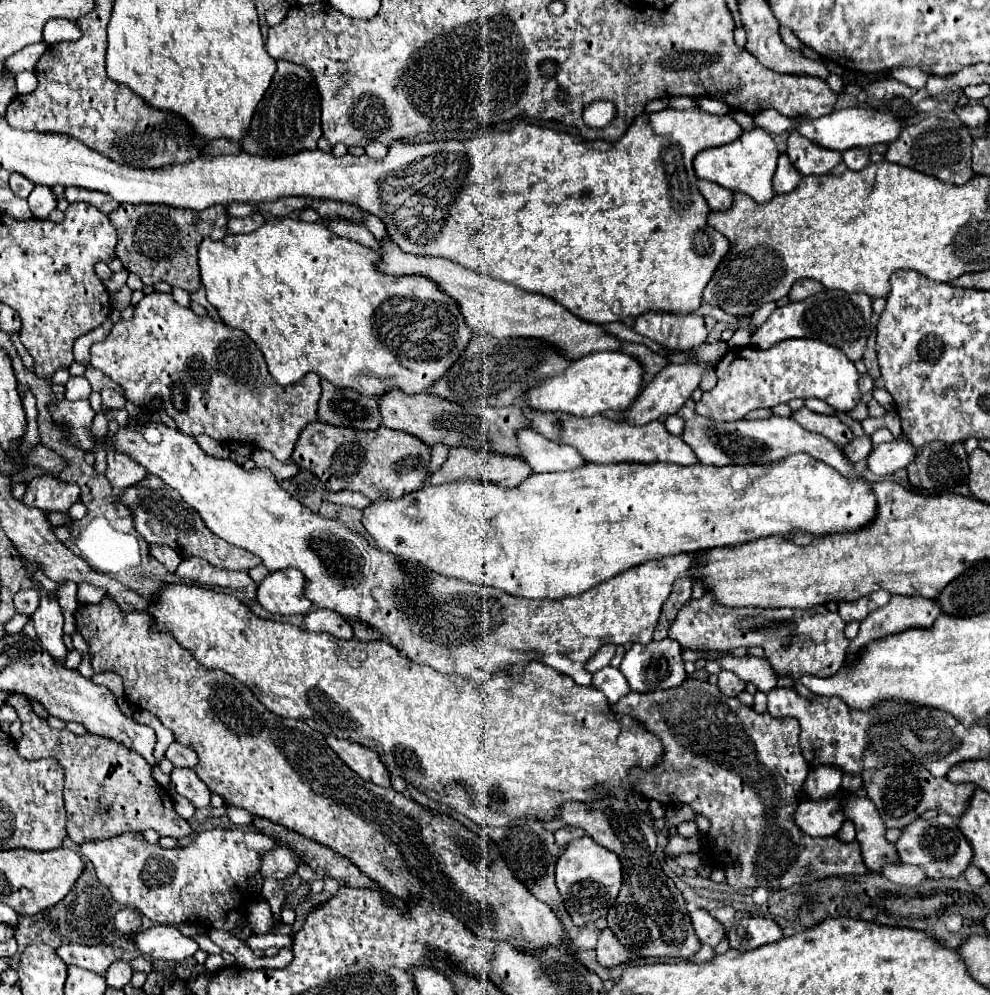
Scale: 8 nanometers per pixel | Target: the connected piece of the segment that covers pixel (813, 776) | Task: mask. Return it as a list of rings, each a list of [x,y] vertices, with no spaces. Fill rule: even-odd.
[[[818,765],[810,769],[808,779],[804,783],[804,791],[810,799],[824,799],[840,789],[840,781],[842,769],[836,769],[836,765]]]

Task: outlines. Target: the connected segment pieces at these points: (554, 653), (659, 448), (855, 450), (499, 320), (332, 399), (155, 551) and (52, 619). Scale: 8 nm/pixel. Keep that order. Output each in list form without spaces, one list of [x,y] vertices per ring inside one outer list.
[[[148,421],[138,427],[120,427],[116,433],[108,433],[102,439],[104,449],[116,449],[116,453],[128,453],[132,461],[140,461],[144,469],[160,477],[168,487],[176,489],[182,499],[194,507],[208,529],[228,543],[248,549],[262,559],[270,571],[294,567],[304,573],[310,581],[306,587],[306,597],[316,603],[320,609],[338,611],[342,617],[360,619],[388,637],[388,643],[398,647],[402,655],[410,657],[414,663],[426,663],[442,673],[458,673],[472,679],[476,685],[488,681],[500,665],[514,665],[514,679],[520,679],[522,667],[538,659],[546,665],[552,665],[556,671],[572,677],[578,685],[590,687],[592,675],[584,671],[584,663],[604,645],[624,645],[624,643],[648,643],[652,641],[652,631],[658,623],[660,609],[668,599],[678,577],[686,575],[694,563],[694,553],[672,555],[656,561],[628,569],[622,575],[612,577],[606,583],[600,583],[576,597],[562,597],[560,601],[532,601],[508,595],[494,587],[482,587],[476,583],[444,577],[438,573],[428,573],[426,587],[420,587],[410,579],[398,563],[398,557],[382,553],[372,547],[362,535],[350,531],[340,521],[324,519],[308,511],[300,501],[292,499],[286,489],[280,487],[272,471],[268,469],[250,469],[244,471],[242,465],[232,459],[212,457],[196,443],[194,437],[180,433],[178,429],[168,427],[160,421]]]
[[[526,401],[520,403],[522,415],[528,421],[530,429],[548,437],[550,441],[560,441],[564,445],[572,445],[586,461],[590,463],[676,463],[676,465],[692,465],[696,463],[694,451],[682,441],[682,437],[670,435],[664,429],[662,421],[652,421],[646,425],[632,425],[628,421],[612,421],[604,415],[596,417],[572,417],[568,413],[556,411],[538,411],[532,409]]]
[[[862,435],[862,437],[854,437],[848,445],[842,447],[842,451],[848,455],[850,461],[858,463],[858,461],[864,461],[868,459],[868,453],[872,453],[872,441],[868,435]]]
[[[382,241],[382,245],[384,245],[384,251],[382,251],[380,269],[384,273],[390,273],[390,275],[416,273],[416,275],[430,277],[432,281],[436,281],[440,285],[440,289],[444,289],[450,297],[454,297],[458,301],[464,319],[478,335],[492,335],[498,339],[502,339],[502,337],[546,339],[552,345],[556,345],[562,353],[568,353],[570,359],[580,359],[594,351],[612,351],[612,349],[616,351],[618,349],[618,341],[608,337],[600,325],[594,325],[594,323],[574,317],[570,311],[556,305],[552,299],[548,299],[544,295],[516,289],[510,283],[492,279],[490,275],[476,273],[476,271],[466,269],[460,263],[454,263],[450,259],[408,255],[392,241]]]
[[[320,381],[322,397],[318,401],[318,419],[336,427],[378,429],[382,425],[378,413],[378,397],[364,397],[354,389],[340,389],[328,381]]]
[[[150,545],[150,555],[166,565],[168,571],[176,571],[180,565],[180,555],[170,545]]]
[[[40,567],[34,569],[34,581],[40,585],[40,607],[36,609],[36,613],[32,615],[32,623],[36,627],[36,633],[40,637],[42,647],[56,659],[62,661],[66,657],[66,647],[62,643],[62,625],[64,625],[64,617],[62,617],[62,607],[58,603],[58,585],[44,577],[44,571]]]

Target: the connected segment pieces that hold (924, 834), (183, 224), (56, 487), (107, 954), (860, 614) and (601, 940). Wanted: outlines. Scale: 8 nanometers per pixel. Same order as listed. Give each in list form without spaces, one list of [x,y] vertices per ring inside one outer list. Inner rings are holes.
[[[936,815],[934,819],[916,819],[908,827],[904,827],[900,839],[896,841],[896,849],[902,863],[924,867],[926,875],[930,879],[954,879],[960,877],[966,867],[972,863],[972,847],[962,835],[958,827],[958,819],[952,819],[948,815]]]
[[[120,205],[112,213],[112,223],[118,231],[116,257],[124,269],[136,273],[144,285],[166,281],[194,293],[200,283],[198,245],[204,237],[222,239],[228,235],[228,209],[224,205],[208,207],[204,211],[176,209],[168,205]]]
[[[38,475],[34,477],[24,493],[24,503],[38,507],[42,511],[62,511],[68,513],[68,509],[80,499],[78,485],[64,483],[54,475]]]
[[[60,945],[56,949],[56,953],[60,955],[60,959],[66,965],[78,965],[78,967],[94,971],[98,975],[106,975],[110,965],[120,961],[124,955],[124,951],[120,947],[112,947],[112,945],[96,945],[96,947]]]
[[[860,597],[858,601],[838,601],[838,615],[848,621],[862,621],[870,613],[868,597]]]
[[[602,929],[600,937],[598,937],[598,963],[604,967],[612,967],[612,965],[620,965],[628,961],[630,951],[624,949],[624,945],[620,945],[620,941],[616,939],[616,935],[610,929]]]

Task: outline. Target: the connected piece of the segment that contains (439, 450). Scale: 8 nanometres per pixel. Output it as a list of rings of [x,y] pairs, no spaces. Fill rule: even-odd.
[[[434,445],[434,447],[432,447],[432,463],[430,463],[430,471],[432,471],[432,473],[442,465],[442,461],[444,461],[446,455],[448,455],[448,451],[450,451],[448,445]]]

